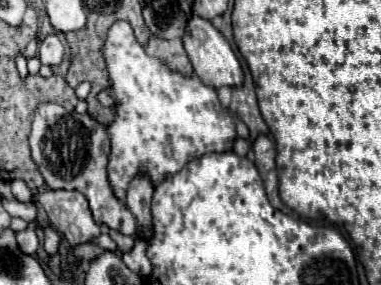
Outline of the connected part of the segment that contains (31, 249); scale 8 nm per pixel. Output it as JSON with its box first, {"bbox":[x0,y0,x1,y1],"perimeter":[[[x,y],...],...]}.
{"bbox":[17,225,39,255],"perimeter":[[[29,225],[25,231],[19,231],[19,233],[17,233],[17,243],[19,243],[21,253],[33,255],[33,253],[37,251],[37,247],[39,247],[37,227],[35,227],[35,225]]]}

